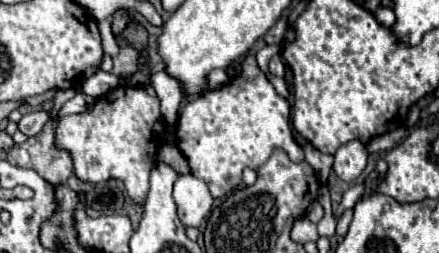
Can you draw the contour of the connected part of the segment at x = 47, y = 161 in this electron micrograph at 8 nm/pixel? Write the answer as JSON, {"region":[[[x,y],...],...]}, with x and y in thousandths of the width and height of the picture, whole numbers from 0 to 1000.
{"region":[[[169,348],[130,356],[112,474],[98,498],[93,530],[84,530],[80,545],[66,545],[57,569],[48,569],[48,585],[57,601],[66,601],[62,609],[66,617],[62,664],[84,672],[121,735],[148,727],[153,704],[166,688],[162,609],[153,609],[153,593],[134,593],[134,577],[125,577],[125,514],[130,514],[130,490],[134,490],[139,419],[169,375]]]}

